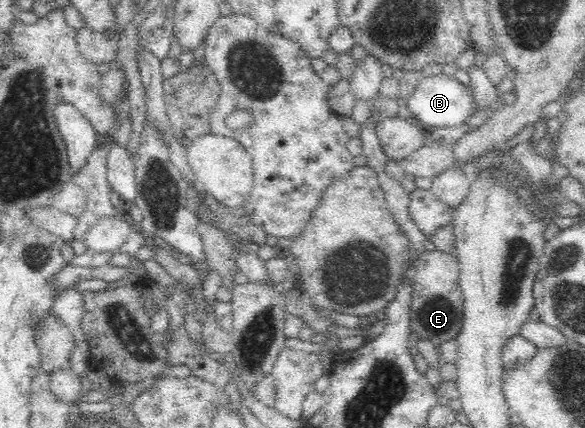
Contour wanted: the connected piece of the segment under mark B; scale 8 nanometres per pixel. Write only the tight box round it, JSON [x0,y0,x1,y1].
[402,71,475,132]

